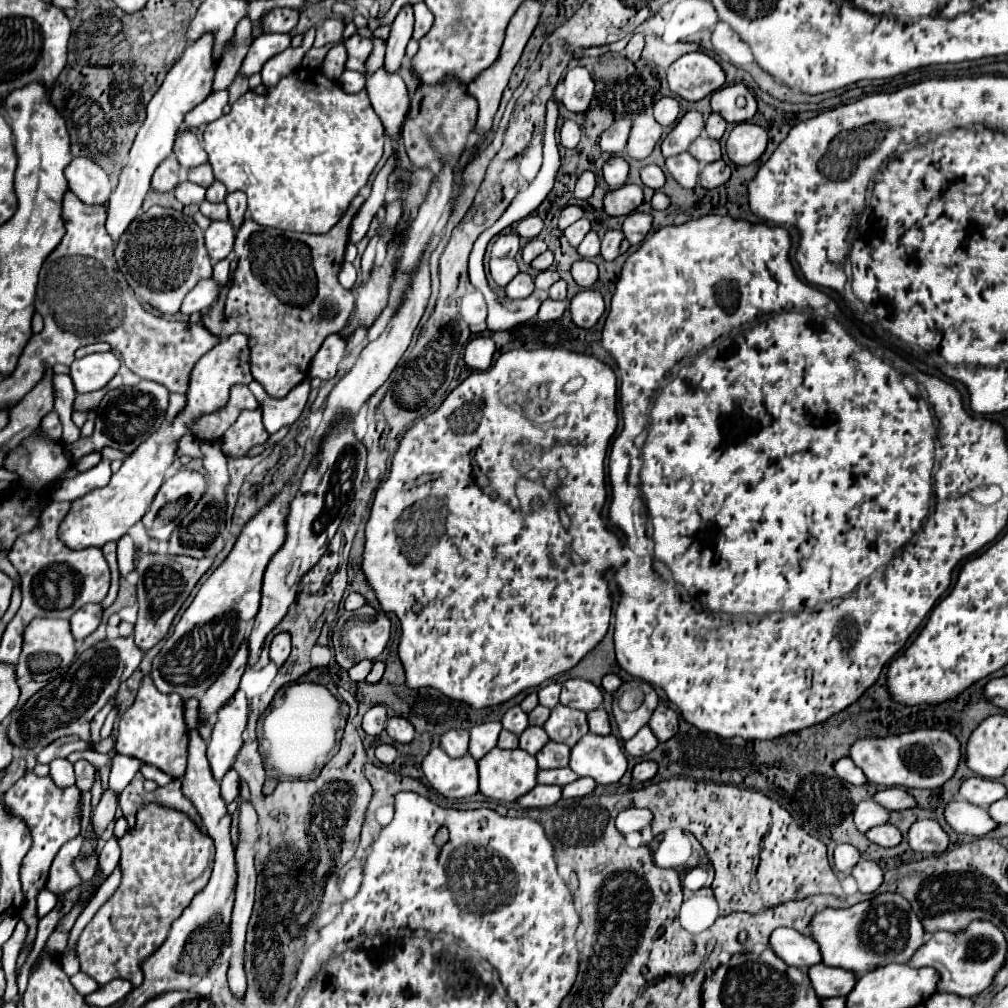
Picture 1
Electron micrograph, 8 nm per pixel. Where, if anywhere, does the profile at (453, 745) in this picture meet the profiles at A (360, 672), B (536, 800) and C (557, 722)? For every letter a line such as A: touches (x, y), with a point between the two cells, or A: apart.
A: apart
B: apart
C: apart

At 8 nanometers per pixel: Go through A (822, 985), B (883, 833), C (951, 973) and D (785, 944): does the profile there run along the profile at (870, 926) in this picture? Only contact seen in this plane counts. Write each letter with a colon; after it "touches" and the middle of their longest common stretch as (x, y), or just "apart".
A: touches (841, 967)
B: apart
C: touches (917, 948)
D: touches (818, 948)

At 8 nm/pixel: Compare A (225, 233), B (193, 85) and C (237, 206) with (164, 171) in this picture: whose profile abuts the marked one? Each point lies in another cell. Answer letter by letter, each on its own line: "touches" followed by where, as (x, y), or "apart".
A: apart
B: touches (156, 169)
C: apart

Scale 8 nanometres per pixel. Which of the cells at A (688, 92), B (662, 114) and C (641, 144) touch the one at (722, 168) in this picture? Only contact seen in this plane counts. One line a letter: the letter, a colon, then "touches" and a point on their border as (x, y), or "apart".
A: apart
B: apart
C: apart

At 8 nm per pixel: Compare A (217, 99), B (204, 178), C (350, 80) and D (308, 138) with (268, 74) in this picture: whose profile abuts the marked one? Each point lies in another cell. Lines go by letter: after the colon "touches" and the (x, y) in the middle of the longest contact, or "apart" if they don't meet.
A: apart
B: apart
C: apart
D: touches (284, 76)

